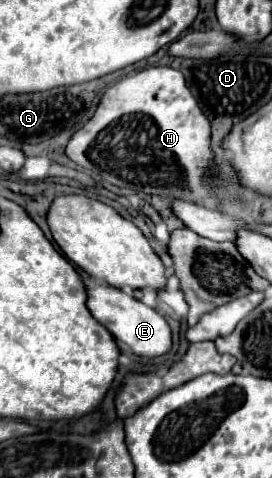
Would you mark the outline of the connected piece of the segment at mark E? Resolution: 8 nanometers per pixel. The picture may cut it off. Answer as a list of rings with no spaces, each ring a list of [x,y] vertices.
[[[103,284],[91,286],[87,288],[87,308],[97,318],[97,322],[101,322],[115,336],[115,340],[127,346],[133,354],[143,356],[143,358],[155,358],[169,352],[171,328],[165,322],[165,318],[157,314],[153,308],[129,296],[127,292],[113,286],[103,286]]]

